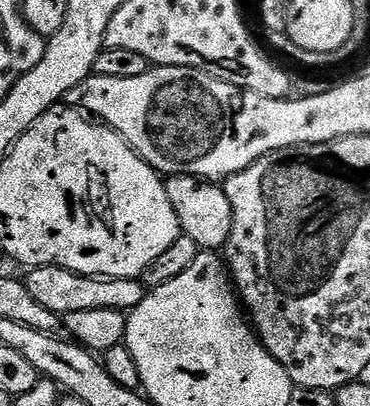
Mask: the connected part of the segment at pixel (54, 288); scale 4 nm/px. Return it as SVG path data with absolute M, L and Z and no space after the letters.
M35 266L24 275L27 292L38 304L50 312L67 315L71 312L87 312L87 308L111 308L128 312L145 299L147 287L135 278L99 278L88 274L76 274L58 266Z

